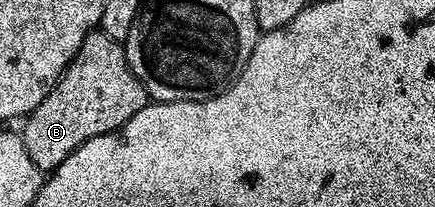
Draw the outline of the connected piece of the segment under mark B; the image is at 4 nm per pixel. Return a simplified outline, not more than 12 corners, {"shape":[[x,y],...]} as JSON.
{"shape":[[94,28],[24,119],[52,172],[145,105],[124,45]]}

